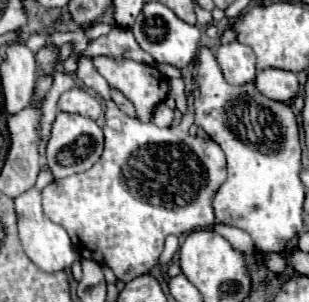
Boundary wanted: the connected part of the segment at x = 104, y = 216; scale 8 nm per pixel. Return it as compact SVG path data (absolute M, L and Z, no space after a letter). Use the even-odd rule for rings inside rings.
M82 57L76 75L86 87L94 89L106 101L104 153L88 171L68 179L54 179L50 185L46 185L42 189L42 207L50 221L68 231L82 257L110 267L122 283L130 283L156 265L168 235L180 237L184 231L190 233L196 231L196 227L208 227L214 223L212 199L224 183L224 151L216 141L208 137L192 137L188 133L188 127L192 125L192 107L188 107L188 113L176 127L160 129L150 121L142 123L132 119L118 109L110 97L106 79L92 67L92 59Z

